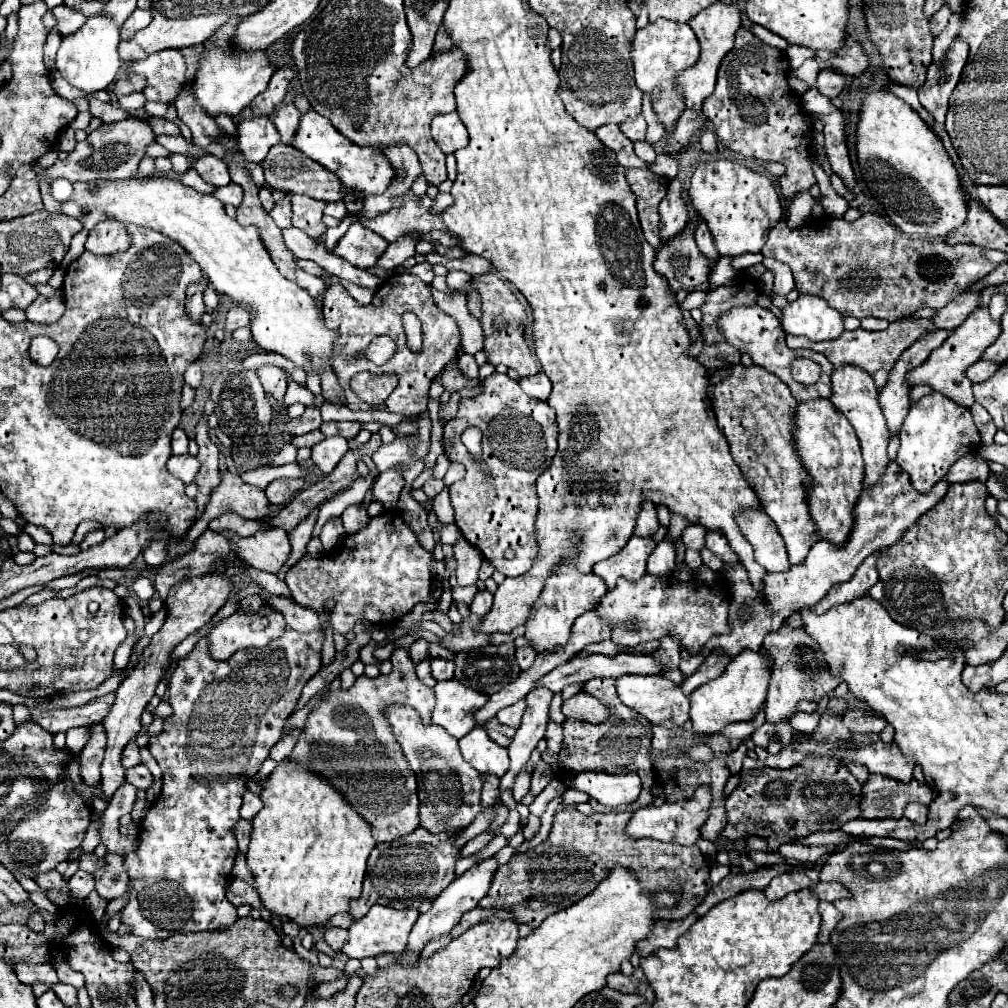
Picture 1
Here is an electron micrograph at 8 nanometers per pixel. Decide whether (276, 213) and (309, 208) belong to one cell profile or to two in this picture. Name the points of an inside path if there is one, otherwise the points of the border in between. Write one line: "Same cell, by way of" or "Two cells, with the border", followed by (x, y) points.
Two cells, with the border (290, 196), (292, 210), (291, 222), (293, 226)

